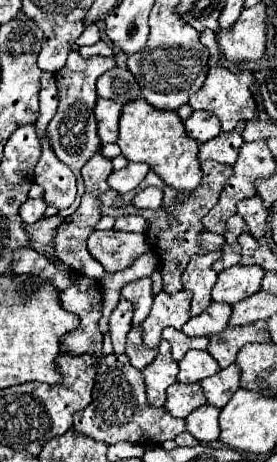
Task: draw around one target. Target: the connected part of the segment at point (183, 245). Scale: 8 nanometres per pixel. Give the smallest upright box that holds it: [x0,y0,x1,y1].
[101,161,231,293]

